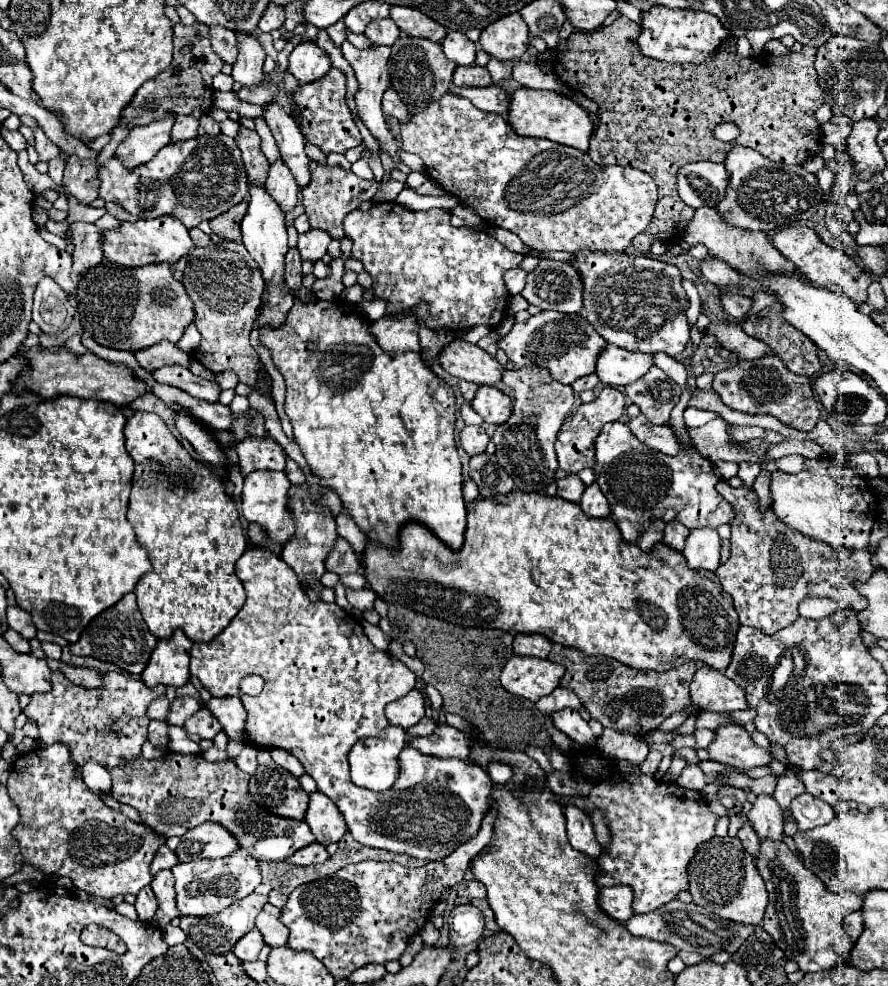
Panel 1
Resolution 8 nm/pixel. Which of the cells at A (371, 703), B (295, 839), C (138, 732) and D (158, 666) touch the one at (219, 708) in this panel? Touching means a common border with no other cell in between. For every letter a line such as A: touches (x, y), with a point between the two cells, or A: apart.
A: touches (242, 705)
B: touches (236, 739)
C: apart
D: apart

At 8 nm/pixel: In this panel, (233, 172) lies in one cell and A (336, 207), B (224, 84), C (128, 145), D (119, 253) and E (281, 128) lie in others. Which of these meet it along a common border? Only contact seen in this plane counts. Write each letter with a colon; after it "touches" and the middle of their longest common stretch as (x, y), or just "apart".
A: apart
B: apart
C: touches (141, 163)
D: touches (167, 214)
E: apart

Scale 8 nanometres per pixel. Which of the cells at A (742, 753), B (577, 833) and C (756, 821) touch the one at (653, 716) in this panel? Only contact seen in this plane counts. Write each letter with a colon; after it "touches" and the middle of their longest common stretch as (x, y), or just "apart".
A: apart
B: apart
C: apart

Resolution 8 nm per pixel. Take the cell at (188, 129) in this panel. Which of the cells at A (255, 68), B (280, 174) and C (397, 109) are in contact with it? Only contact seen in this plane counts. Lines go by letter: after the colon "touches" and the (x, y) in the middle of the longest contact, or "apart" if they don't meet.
A: apart
B: apart
C: apart

